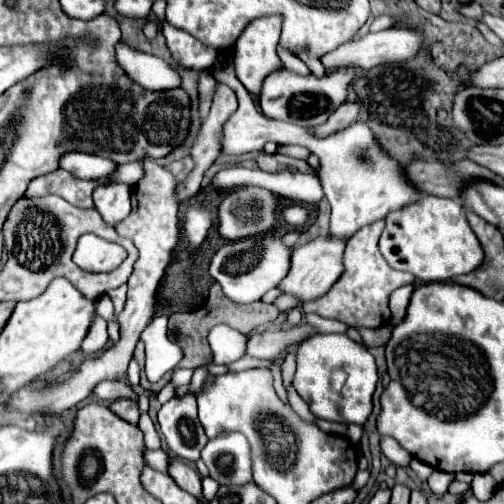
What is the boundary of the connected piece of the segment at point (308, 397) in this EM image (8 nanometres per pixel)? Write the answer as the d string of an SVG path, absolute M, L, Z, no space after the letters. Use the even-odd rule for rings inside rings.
M315 334L307 338L297 348L297 372L293 380L293 388L297 394L309 404L309 410L315 418L343 422L343 424L365 424L373 404L373 392L377 386L377 364L369 350L357 342L353 342L347 334ZM331 370L347 372L347 380L341 392L331 388Z

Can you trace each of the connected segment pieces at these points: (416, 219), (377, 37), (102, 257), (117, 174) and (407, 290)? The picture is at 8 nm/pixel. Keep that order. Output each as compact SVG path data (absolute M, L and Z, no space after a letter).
M423 196L421 202L391 212L385 222L385 230L379 238L383 258L391 268L411 272L421 282L449 282L455 276L471 274L483 264L483 248L473 234L461 204L455 200Z
M393 26L389 30L383 32L375 32L375 34L367 34L359 40L347 42L343 46L339 46L337 50L325 54L321 58L321 62L325 64L325 68L339 68L339 66L359 66L359 68L375 68L381 64L389 64L389 62L403 62L403 60L411 60L415 58L415 54L419 54L419 50L423 48L423 36L417 30L411 28L399 28Z
M83 234L73 254L73 260L87 272L111 272L125 258L127 258L125 248L113 246L111 242L95 234Z
M133 162L133 164L123 164L123 166L117 166L117 170L109 176L113 180L119 180L127 186L133 186L137 184L137 180L141 180L141 174L143 174L143 168L141 168L141 162Z
M401 286L397 288L391 296L389 296L389 308L391 308L391 324L399 324L399 320L405 316L405 310L407 310L407 304L409 304L409 298L411 298L411 292L413 292L415 286Z

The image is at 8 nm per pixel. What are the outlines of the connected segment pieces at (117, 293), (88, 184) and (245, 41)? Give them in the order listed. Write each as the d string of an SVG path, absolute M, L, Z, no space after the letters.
M127 284L121 285L115 291L108 291L106 294L110 297L114 305L114 314L118 316L124 308L127 298Z
M55 170L51 174L45 174L45 176L39 176L35 180L31 180L25 196L31 198L31 196L41 196L41 194L59 194L61 198L65 198L67 202L79 206L79 208L91 208L93 206L93 190L107 182L107 178L103 180L79 180L71 174L67 174L65 170Z
M271 14L267 18L257 18L255 22L251 22L243 34L239 36L235 44L235 73L237 78L241 80L241 84L251 92L251 94L259 94L263 80L267 78L267 74L283 68L275 48L279 44L279 34L281 34L281 22L283 18L279 18L277 14Z

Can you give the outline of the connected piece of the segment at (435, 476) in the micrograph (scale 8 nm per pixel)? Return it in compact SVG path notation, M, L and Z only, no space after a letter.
M435 470L435 472L427 478L429 490L431 490L433 494L445 494L445 492L447 492L447 486L449 486L449 482L451 482L453 478L455 478L453 474L447 474L447 472L439 472L439 470Z

